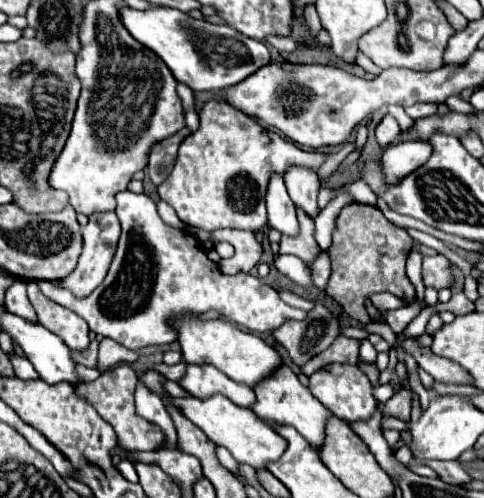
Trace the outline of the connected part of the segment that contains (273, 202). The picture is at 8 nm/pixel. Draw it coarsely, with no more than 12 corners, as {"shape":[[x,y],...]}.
{"shape":[[282,176],[268,184],[268,226],[298,234],[296,206],[290,200]]}

